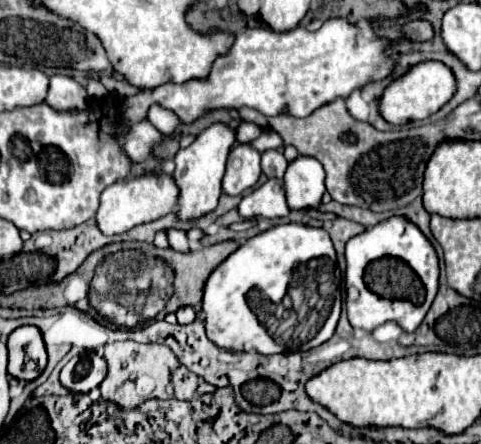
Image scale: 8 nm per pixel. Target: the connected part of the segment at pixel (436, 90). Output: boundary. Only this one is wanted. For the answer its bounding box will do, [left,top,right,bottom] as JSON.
[381,61,457,125]

